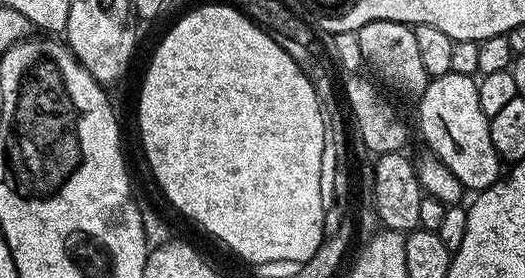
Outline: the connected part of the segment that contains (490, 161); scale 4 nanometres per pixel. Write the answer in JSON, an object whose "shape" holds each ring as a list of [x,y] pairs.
{"shape":[[[447,73],[430,78],[425,91],[419,95],[417,126],[430,146],[432,157],[438,158],[466,190],[480,192],[495,184],[503,174],[501,157],[491,144],[489,117],[479,104],[478,79],[472,74]]]}

